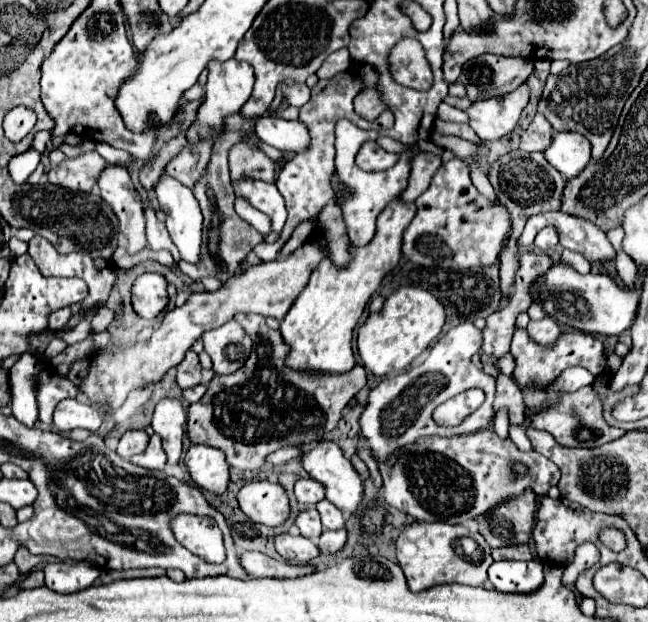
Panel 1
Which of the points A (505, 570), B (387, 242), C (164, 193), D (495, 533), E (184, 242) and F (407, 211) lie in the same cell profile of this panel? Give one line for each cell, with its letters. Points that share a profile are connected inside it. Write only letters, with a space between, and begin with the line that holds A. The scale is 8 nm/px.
A
B F
C E
D

